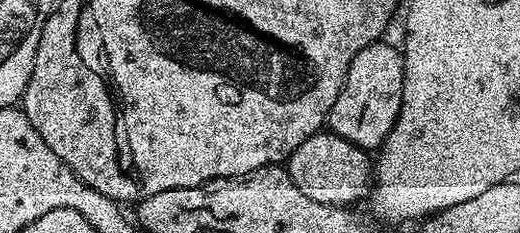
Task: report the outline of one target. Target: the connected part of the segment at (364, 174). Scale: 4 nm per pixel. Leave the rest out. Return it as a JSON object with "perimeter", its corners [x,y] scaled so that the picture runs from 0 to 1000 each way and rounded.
{"perimeter":[[[613,562],[602,571],[585,614],[577,614],[558,652],[554,678],[554,738],[562,785],[592,837],[592,854],[608,854],[608,871],[623,871],[644,888],[679,884],[679,863],[688,863],[706,841],[715,803],[715,691],[708,678],[706,644],[692,635],[690,622],[679,622],[669,597],[633,562]]]}

